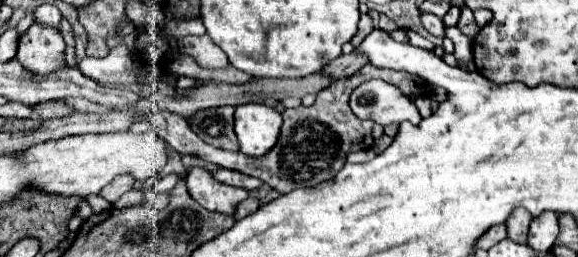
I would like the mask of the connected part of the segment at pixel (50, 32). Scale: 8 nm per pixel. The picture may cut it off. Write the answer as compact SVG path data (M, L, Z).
M31 25L19 39L17 59L33 75L47 75L65 67L65 41L57 29Z

